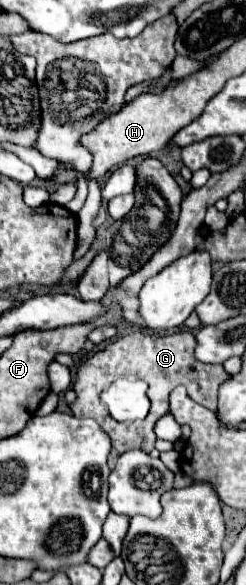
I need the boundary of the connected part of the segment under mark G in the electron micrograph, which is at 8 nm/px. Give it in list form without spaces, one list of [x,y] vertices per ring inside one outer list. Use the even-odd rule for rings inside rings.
[[[140,330],[120,336],[114,342],[110,342],[104,350],[88,356],[76,372],[76,380],[72,384],[72,390],[76,392],[76,400],[70,404],[70,410],[78,418],[94,418],[104,432],[108,432],[112,440],[112,452],[108,458],[108,464],[112,466],[116,458],[128,450],[154,450],[154,424],[160,416],[168,412],[168,396],[178,386],[184,384],[190,397],[199,404],[216,412],[218,402],[218,388],[222,382],[230,378],[230,374],[224,370],[222,364],[202,364],[194,358],[194,346],[196,340],[190,332],[174,332],[174,334],[144,334]],[[114,381],[127,381],[132,385],[146,383],[148,385],[147,396],[150,400],[149,412],[138,424],[132,422],[116,422],[102,399],[102,392],[109,389]]]

